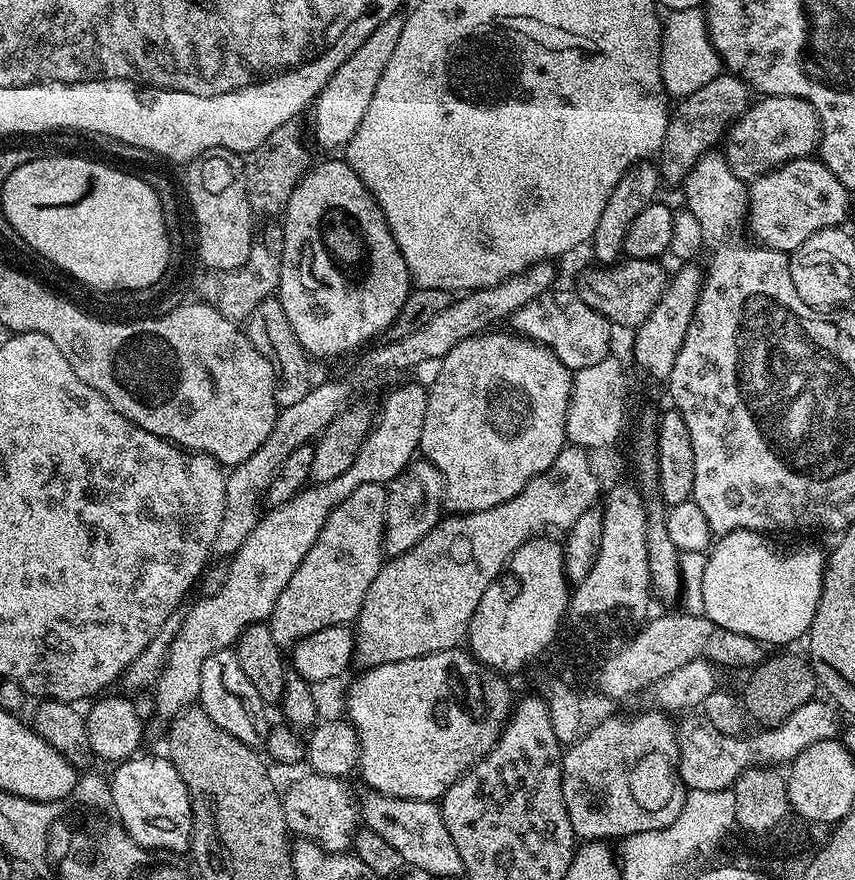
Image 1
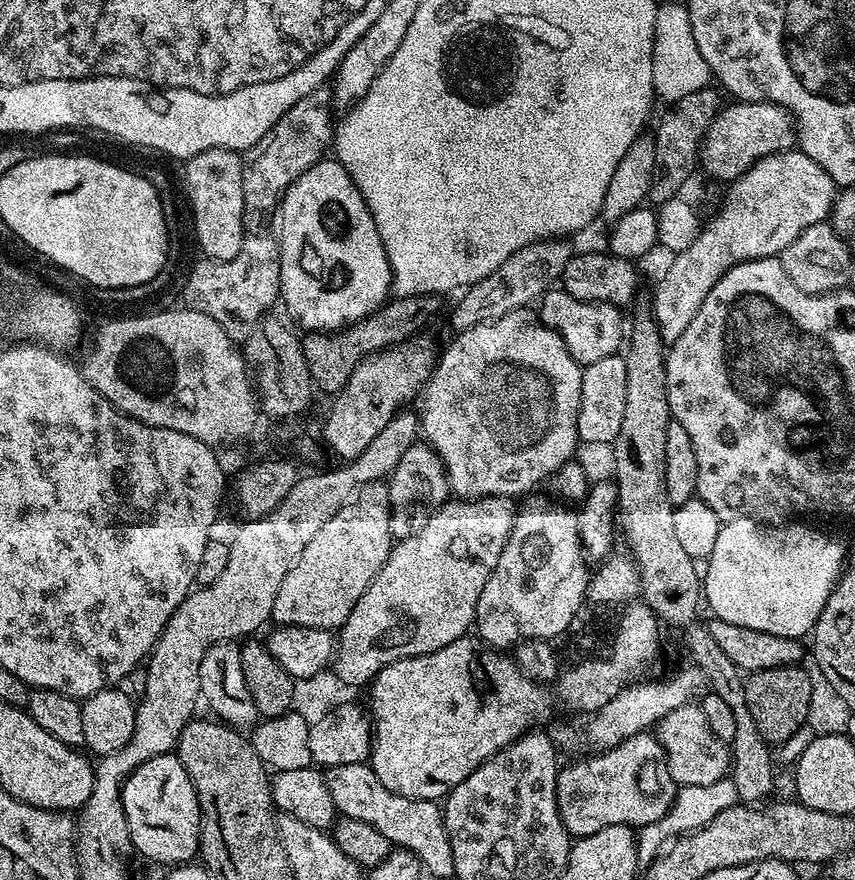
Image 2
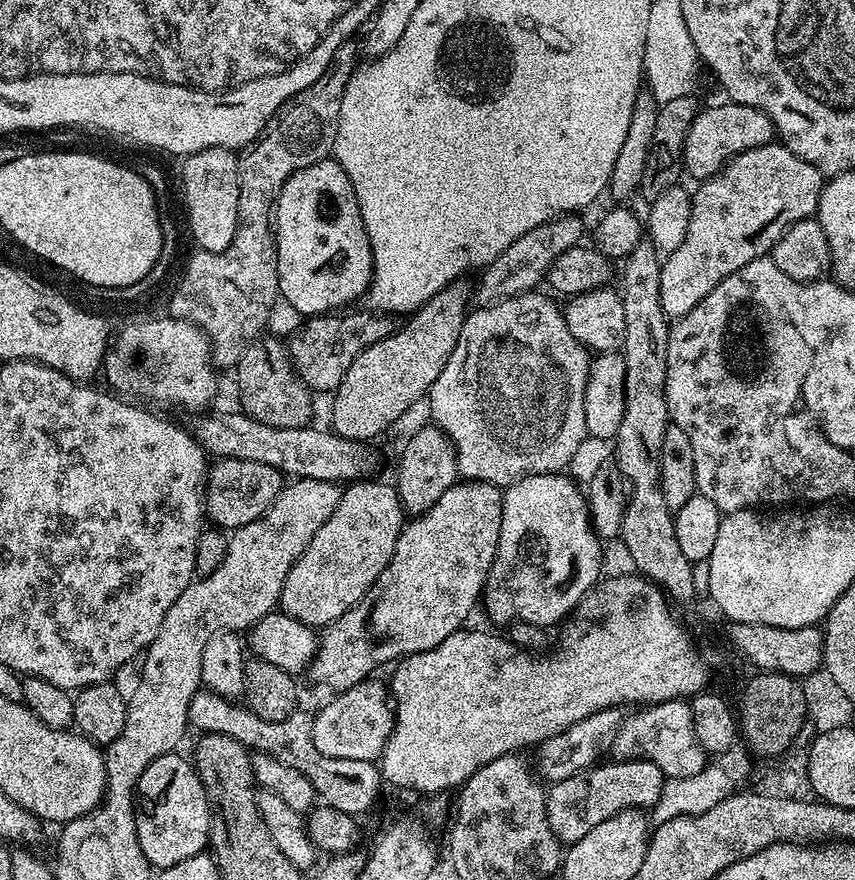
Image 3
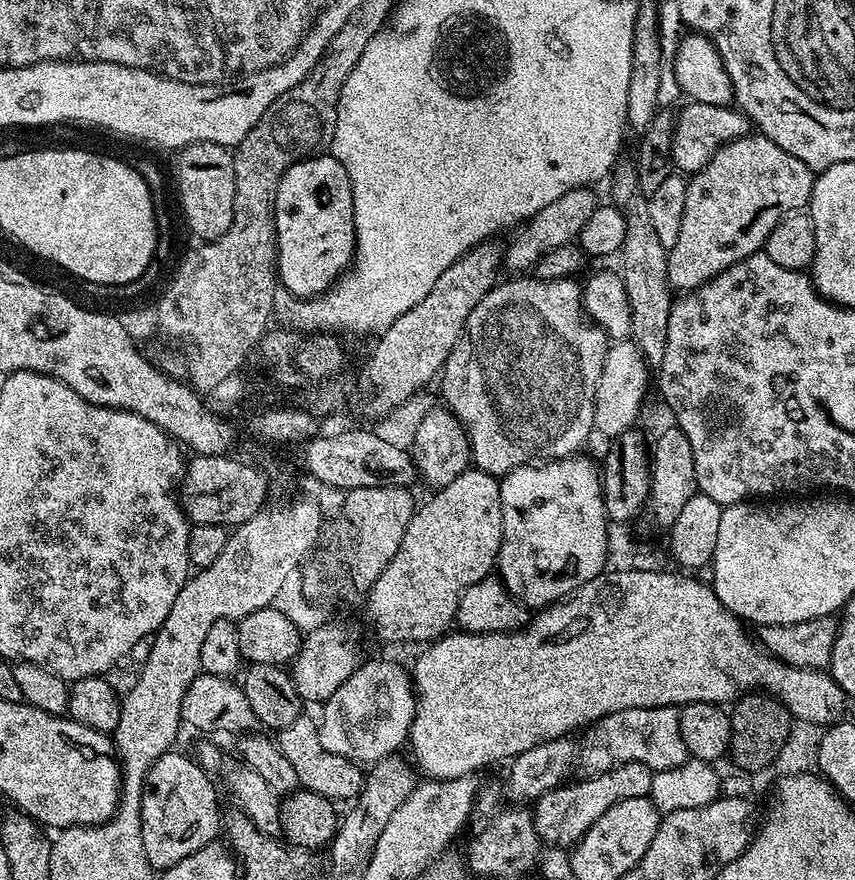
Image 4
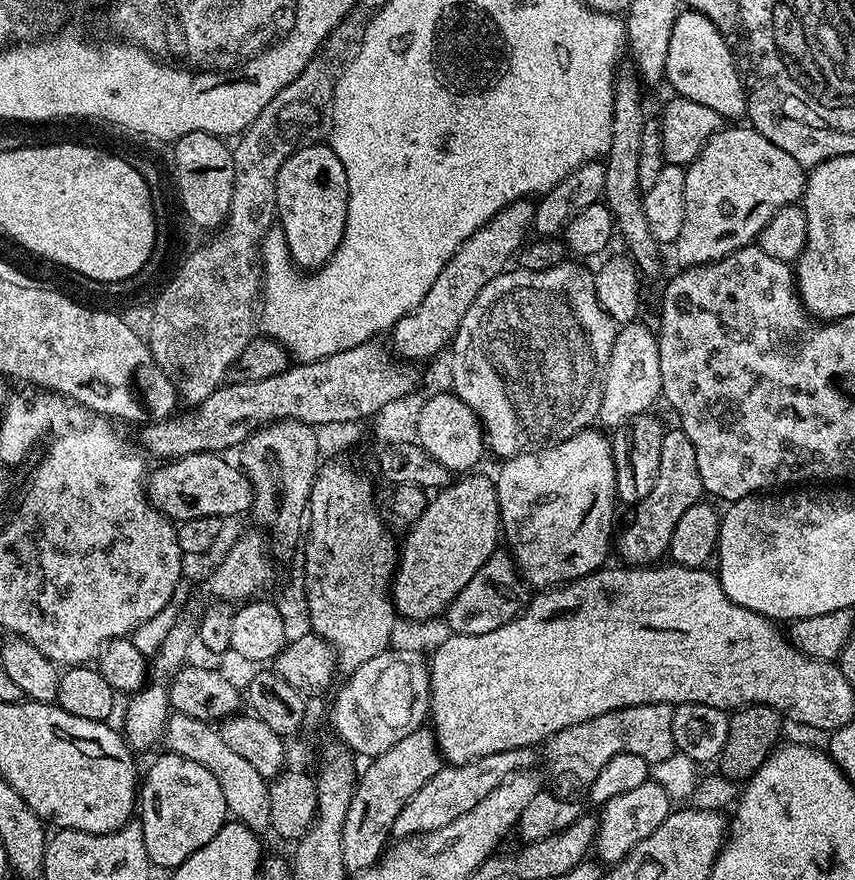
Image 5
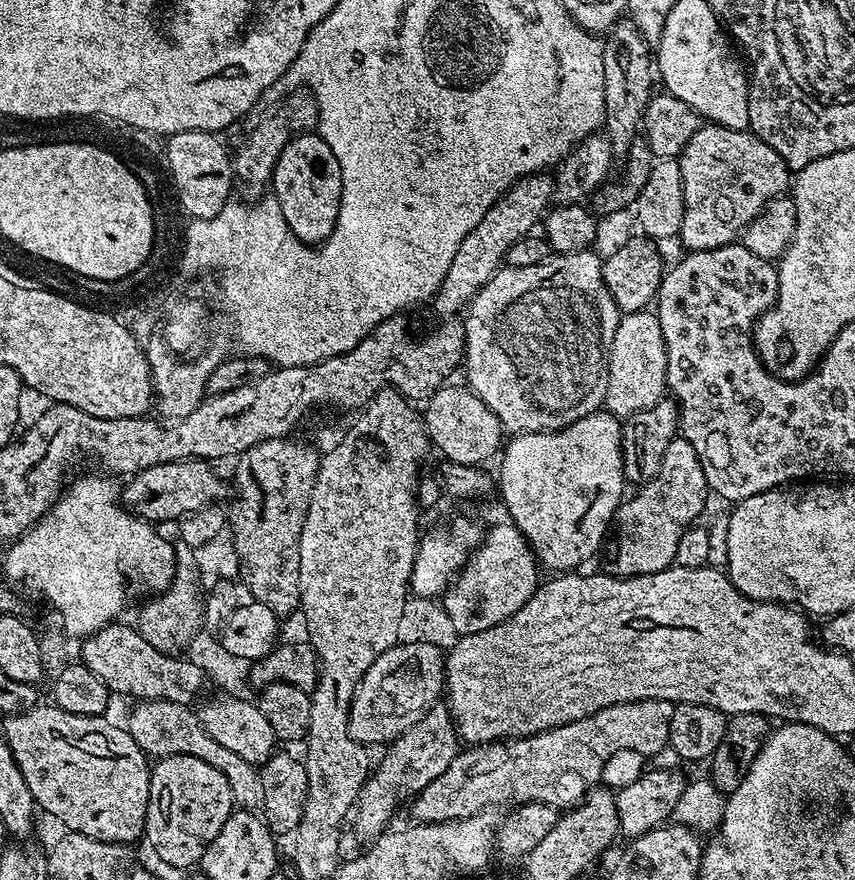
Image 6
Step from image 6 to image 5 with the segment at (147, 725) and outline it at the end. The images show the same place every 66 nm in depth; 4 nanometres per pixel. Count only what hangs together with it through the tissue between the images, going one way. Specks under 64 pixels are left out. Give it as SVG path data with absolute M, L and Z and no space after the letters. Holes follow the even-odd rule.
M173 711L164 728L162 744L163 747L168 747L165 749L169 753L190 758L198 762L198 766L206 766L206 770L210 770L210 774L218 778L228 811L239 823L245 824L251 832L257 834L264 834L264 831L267 833L271 829L269 781L262 774L258 774L258 770L254 770L254 766L250 766L246 758L241 758L231 746L226 746L219 727Z

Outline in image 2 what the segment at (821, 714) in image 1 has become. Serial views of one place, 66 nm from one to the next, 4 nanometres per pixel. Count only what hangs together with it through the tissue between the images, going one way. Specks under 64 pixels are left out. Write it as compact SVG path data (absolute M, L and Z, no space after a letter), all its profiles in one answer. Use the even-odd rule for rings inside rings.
M693 702L686 706L678 706L676 710L670 710L664 718L655 725L654 735L659 740L662 750L666 754L666 762L670 770L670 778L678 786L710 786L710 782L718 782L725 779L730 772L730 748L725 741L716 737L706 723L702 715L699 703Z

